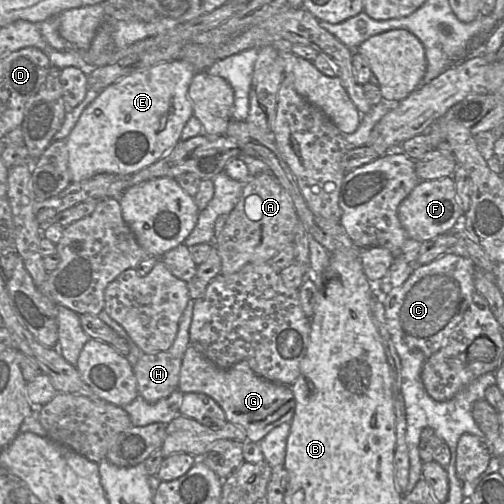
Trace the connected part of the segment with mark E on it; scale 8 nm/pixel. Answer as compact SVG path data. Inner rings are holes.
M176 59L133 72L100 91L66 138L72 182L101 173L128 176L169 152L193 115L188 88L196 72L191 63Z

